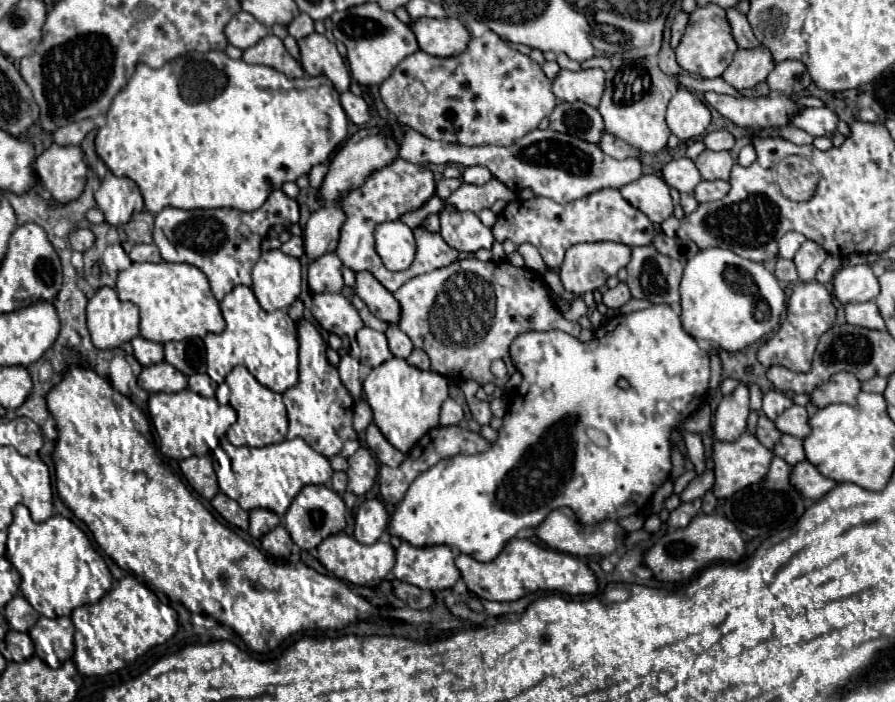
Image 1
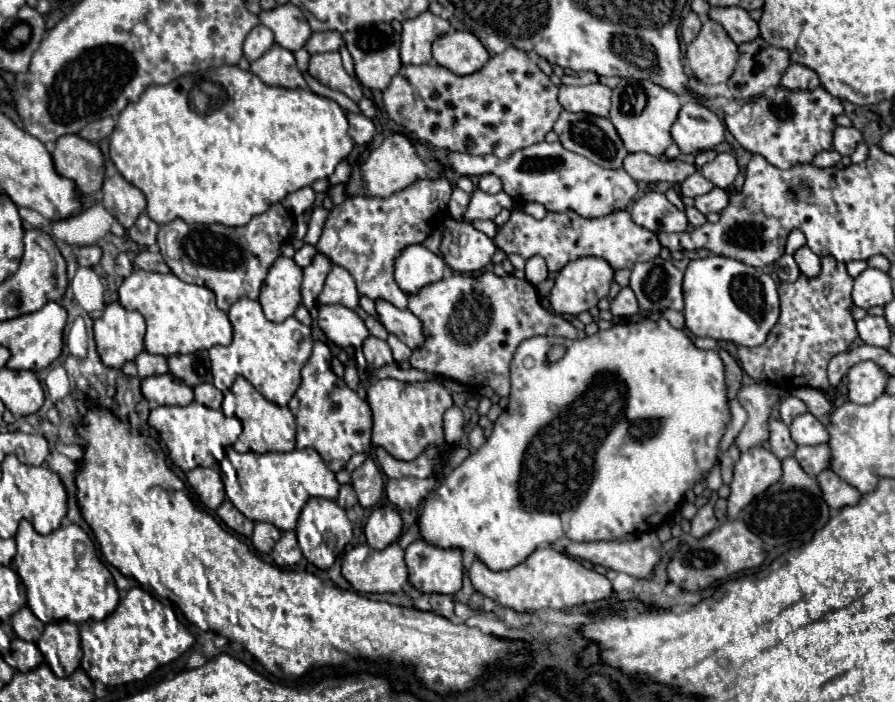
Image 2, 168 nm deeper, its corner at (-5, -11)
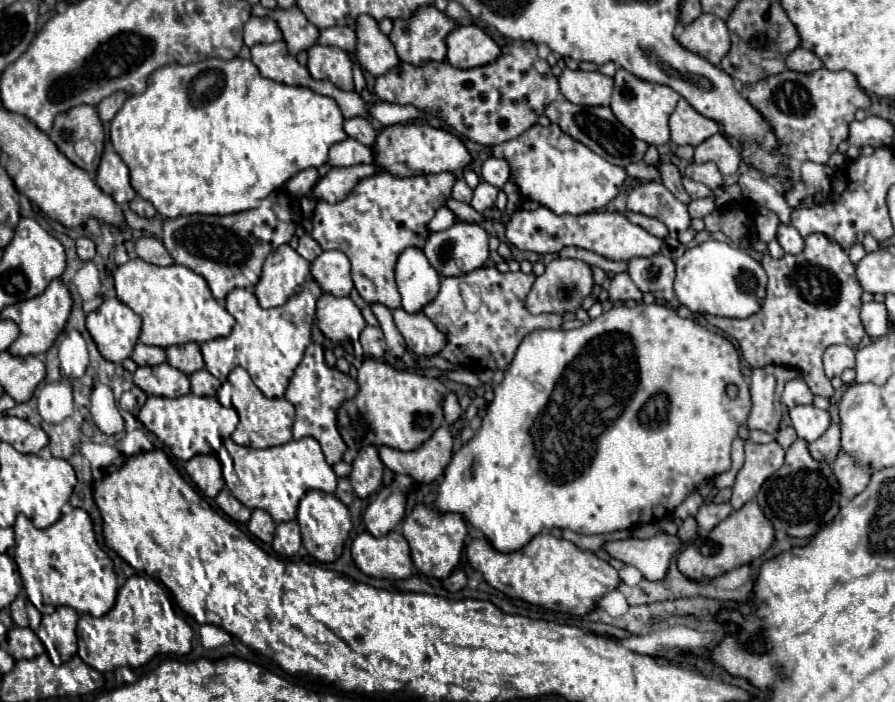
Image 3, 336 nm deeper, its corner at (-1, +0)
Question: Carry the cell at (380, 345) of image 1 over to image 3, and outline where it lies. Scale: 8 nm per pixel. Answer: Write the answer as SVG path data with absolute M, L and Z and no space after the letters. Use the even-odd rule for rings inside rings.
M366 325L364 327L364 331L360 333L360 343L362 343L362 349L364 349L364 353L366 356L363 359L363 362L366 359L374 359L374 361L382 361L382 363L387 363L382 358L374 358L374 357L382 357L384 353L386 353L386 341L384 341L384 333L382 333L382 329L380 327L370 327L370 325Z

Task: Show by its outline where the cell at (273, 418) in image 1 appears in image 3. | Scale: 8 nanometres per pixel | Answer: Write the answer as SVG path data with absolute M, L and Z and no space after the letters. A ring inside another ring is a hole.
M236 367L217 392L217 399L224 407L234 407L240 415L240 423L236 431L232 433L232 439L238 445L248 447L272 447L272 445L284 445L292 439L292 423L294 423L294 405L286 399L268 399L262 395L262 391L252 383L250 375Z

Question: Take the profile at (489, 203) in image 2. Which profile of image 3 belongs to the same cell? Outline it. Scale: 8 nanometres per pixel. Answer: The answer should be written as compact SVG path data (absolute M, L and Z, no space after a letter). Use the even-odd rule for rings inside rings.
M480 181L478 187L474 189L474 197L472 197L472 207L478 211L478 213L484 213L488 211L494 201L496 201L496 195L498 195L498 187L486 183L486 181Z

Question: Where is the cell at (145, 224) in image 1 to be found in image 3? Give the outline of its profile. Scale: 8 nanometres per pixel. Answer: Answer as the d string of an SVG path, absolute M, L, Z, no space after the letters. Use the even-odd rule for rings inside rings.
M136 197L136 199L130 203L130 209L132 209L138 217L144 217L144 219L154 219L154 215L156 215L154 207L152 207L148 201L144 201L142 197Z

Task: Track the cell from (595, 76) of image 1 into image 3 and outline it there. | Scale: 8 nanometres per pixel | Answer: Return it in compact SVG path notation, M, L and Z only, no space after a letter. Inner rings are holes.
M564 69L560 75L560 93L576 105L608 105L614 81L600 71L570 71Z

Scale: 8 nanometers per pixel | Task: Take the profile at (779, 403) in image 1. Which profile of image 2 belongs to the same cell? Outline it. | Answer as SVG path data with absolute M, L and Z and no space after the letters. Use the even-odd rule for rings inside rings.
M788 396L788 398L784 398L782 402L780 402L780 418L782 418L782 422L788 426L796 416L800 416L800 414L804 414L808 408L806 408L806 404L802 402L802 400L798 400L796 396Z

